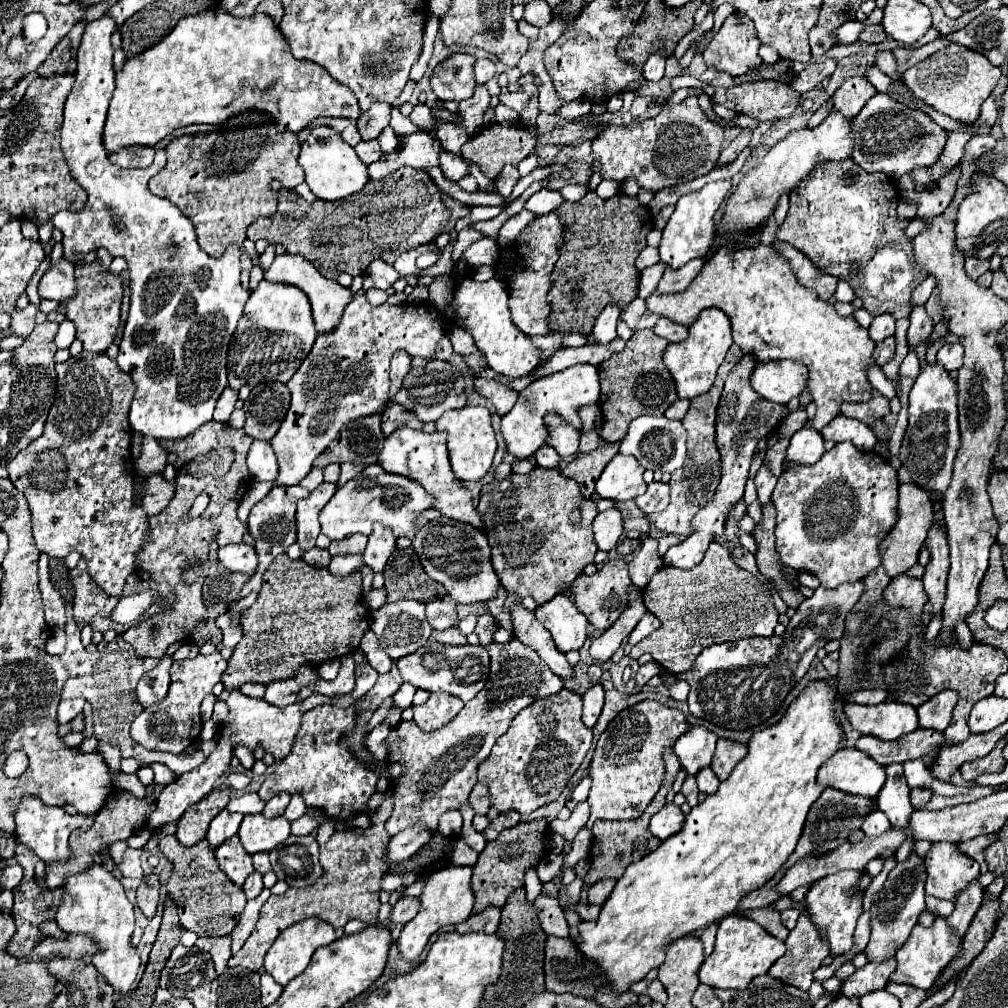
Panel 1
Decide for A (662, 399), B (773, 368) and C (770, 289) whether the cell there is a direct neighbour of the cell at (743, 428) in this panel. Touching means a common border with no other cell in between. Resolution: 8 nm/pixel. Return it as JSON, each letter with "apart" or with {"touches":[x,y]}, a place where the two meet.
{"A":"apart","B":{"touches":[758,392]},"C":{"touches":[751,356]}}

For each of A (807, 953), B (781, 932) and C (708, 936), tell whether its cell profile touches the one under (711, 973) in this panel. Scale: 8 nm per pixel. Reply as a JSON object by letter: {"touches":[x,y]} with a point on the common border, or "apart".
{"A":{"touches":[778,958]},"B":{"touches":[762,927]},"C":{"touches":[715,941]}}

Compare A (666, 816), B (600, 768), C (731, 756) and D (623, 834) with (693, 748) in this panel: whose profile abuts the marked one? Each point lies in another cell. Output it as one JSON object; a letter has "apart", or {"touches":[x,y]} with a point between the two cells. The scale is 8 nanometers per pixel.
{"A":"apart","B":{"touches":[680,733]},"C":{"touches":[714,752]},"D":{"touches":[677,757]}}

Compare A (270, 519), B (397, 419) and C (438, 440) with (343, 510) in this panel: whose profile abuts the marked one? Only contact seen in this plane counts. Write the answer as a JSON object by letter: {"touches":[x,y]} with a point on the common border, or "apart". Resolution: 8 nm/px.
{"A":"apart","B":"apart","C":{"touches":[409,478]}}

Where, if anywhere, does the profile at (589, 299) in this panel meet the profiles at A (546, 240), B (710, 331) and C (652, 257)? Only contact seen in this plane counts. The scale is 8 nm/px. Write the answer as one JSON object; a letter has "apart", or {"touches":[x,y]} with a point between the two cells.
{"A":{"touches":[553,267]},"B":"apart","C":{"touches":[636,258]}}

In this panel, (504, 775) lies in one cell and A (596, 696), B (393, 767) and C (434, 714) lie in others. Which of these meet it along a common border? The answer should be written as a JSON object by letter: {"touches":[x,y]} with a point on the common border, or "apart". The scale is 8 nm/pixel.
{"A":{"touches":[581,713]},"B":{"touches":[509,727]},"C":"apart"}

